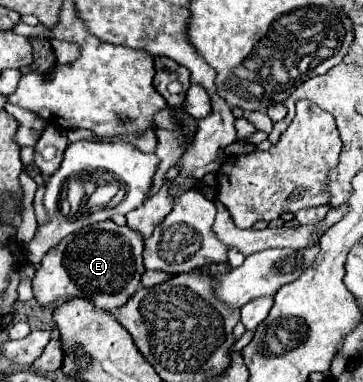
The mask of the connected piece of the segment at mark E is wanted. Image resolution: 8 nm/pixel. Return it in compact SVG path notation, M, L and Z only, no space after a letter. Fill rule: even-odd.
M100 221L84 227L80 233L64 237L52 247L36 271L32 281L34 295L40 305L70 297L86 297L104 311L114 311L126 303L140 285L142 265L142 239L130 227L118 227L112 221Z

